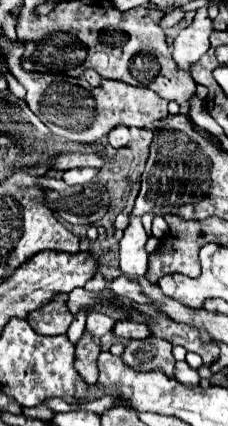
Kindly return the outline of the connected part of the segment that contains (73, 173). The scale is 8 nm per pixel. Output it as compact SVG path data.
M74 168L74 170L66 170L66 172L62 174L62 180L64 180L68 186L84 186L84 184L88 184L96 174L98 174L96 168Z

